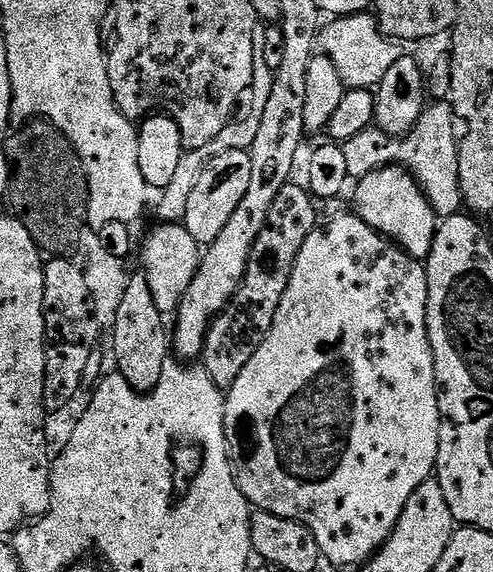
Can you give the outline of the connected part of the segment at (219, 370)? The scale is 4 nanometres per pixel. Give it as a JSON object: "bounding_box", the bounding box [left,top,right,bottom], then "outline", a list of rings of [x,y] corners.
{"bounding_box":[200,183,320,391],"outline":[[[291,183],[282,188],[280,195],[276,195],[276,203],[272,203],[272,211],[268,211],[264,231],[260,231],[260,235],[252,247],[252,255],[242,286],[238,288],[237,295],[231,299],[225,311],[210,324],[210,329],[206,332],[206,345],[202,348],[200,361],[208,376],[223,391],[229,390],[230,385],[236,383],[236,379],[240,379],[240,371],[244,371],[244,367],[248,367],[252,356],[256,355],[256,351],[260,351],[260,343],[264,343],[264,339],[276,319],[280,299],[284,299],[284,291],[288,291],[288,279],[292,279],[292,271],[296,267],[300,247],[304,247],[304,239],[308,239],[308,235],[319,224],[320,218],[318,218],[317,211],[314,210],[315,198],[303,186],[302,189],[297,183]]]}

